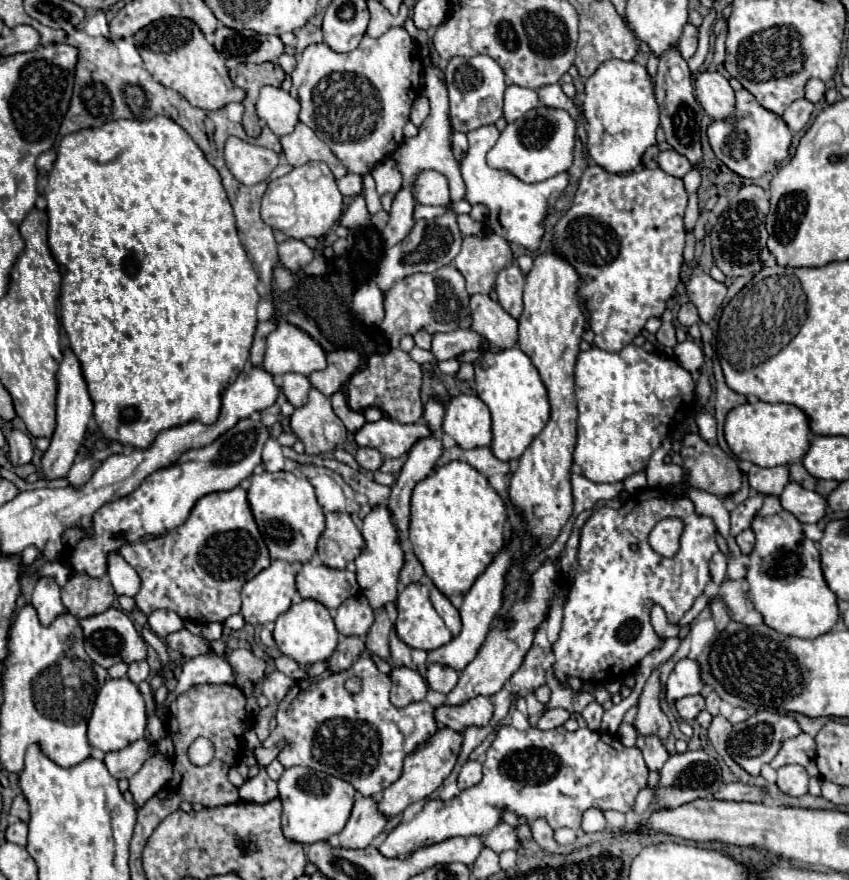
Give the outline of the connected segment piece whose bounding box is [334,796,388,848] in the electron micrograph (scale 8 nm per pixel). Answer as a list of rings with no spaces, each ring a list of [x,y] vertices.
[[[358,798],[350,820],[334,838],[334,844],[342,848],[366,848],[384,830],[386,822],[388,818],[378,810],[378,798]]]

